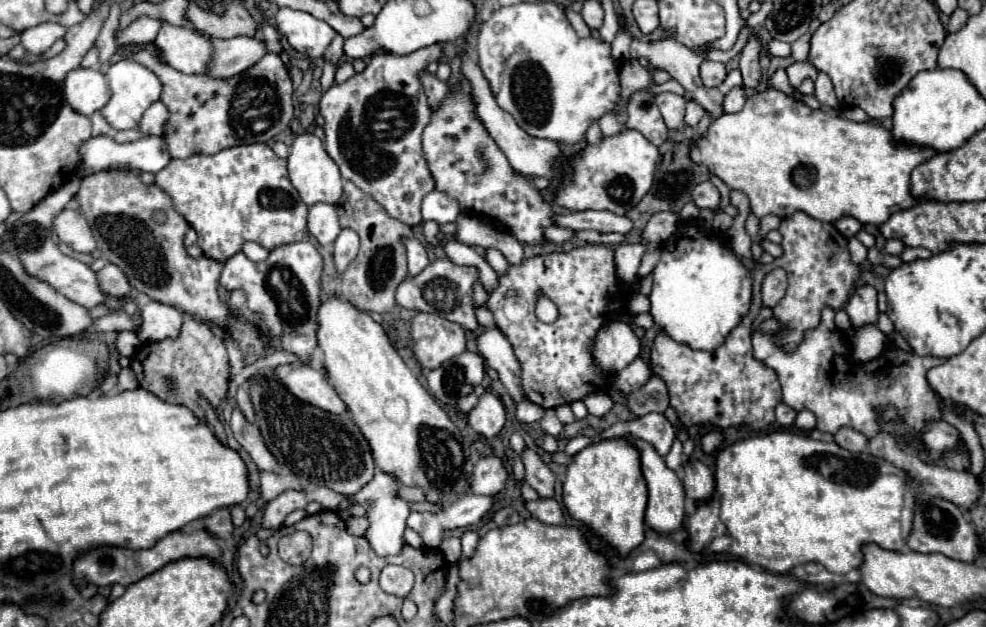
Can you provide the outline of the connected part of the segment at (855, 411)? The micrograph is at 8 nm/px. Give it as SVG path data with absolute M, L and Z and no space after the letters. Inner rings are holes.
M823 308L819 326L807 330L793 350L785 350L777 342L777 336L785 334L785 330L787 326L777 318L763 320L753 334L755 358L777 372L783 388L783 402L797 412L811 410L817 416L819 430L835 434L839 428L849 426L867 438L885 430L895 436L899 446L905 446L901 434L913 434L913 438L917 438L929 422L943 420L943 402L929 388L925 374L939 362L945 362L945 358L921 358L915 352L903 352L897 346L889 346L891 350L885 348L881 356L869 362L855 362L851 344L835 326L835 312L831 308ZM887 406L897 410L893 420L881 418Z

